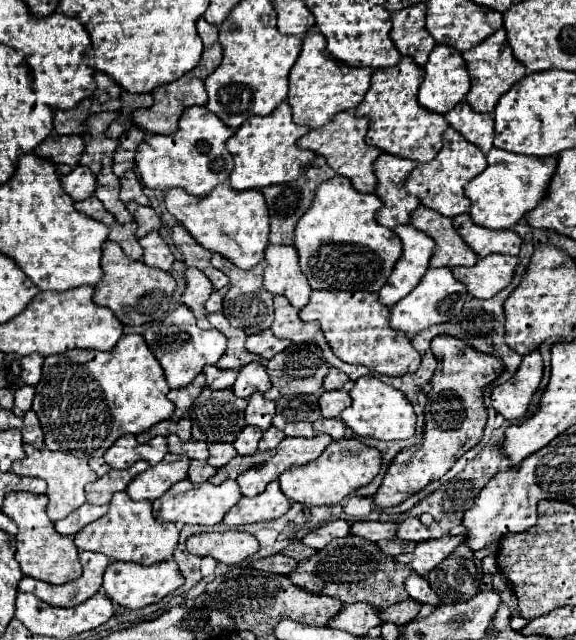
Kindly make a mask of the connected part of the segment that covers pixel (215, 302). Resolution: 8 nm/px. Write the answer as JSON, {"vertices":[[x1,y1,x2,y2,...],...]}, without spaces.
{"vertices":[[226,287,216,289,216,291,214,291,214,295,206,301,206,311,208,311,208,313,222,311,222,301,224,301,224,295,226,295,226,293,228,293,228,289,226,289]]}

